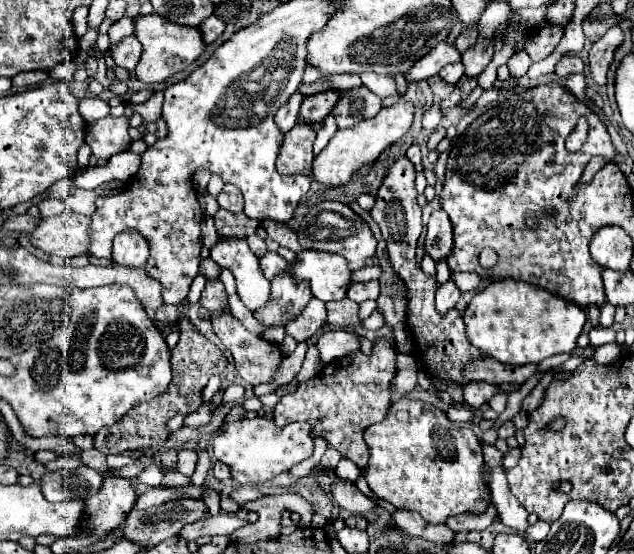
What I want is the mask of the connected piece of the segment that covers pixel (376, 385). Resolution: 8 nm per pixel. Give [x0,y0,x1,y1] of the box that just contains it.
[273,338,397,468]

